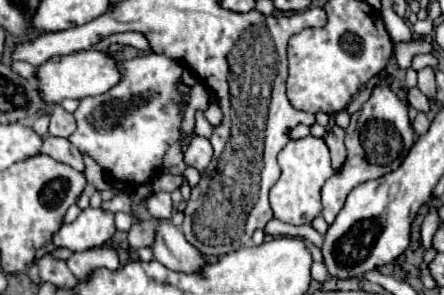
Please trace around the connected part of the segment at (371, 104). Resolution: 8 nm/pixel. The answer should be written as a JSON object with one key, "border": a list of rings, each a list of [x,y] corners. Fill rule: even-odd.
{"border":[[[383,81],[381,85],[375,87],[373,95],[363,105],[363,109],[351,115],[351,125],[349,125],[347,137],[345,137],[347,161],[341,167],[341,171],[335,173],[323,185],[323,191],[321,191],[321,201],[323,201],[323,213],[321,215],[323,215],[323,219],[327,223],[335,221],[335,217],[343,209],[345,199],[351,193],[351,189],[355,189],[357,185],[361,185],[369,179],[383,177],[383,175],[391,173],[393,169],[397,169],[401,165],[401,161],[405,159],[405,155],[409,153],[409,149],[413,147],[413,143],[415,143],[415,135],[413,135],[413,129],[409,125],[407,107],[393,93],[393,89],[389,87],[389,81]]]}

